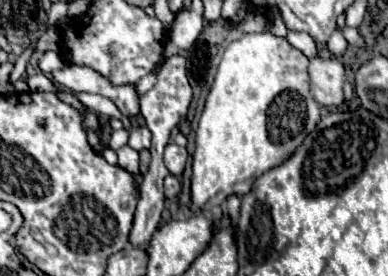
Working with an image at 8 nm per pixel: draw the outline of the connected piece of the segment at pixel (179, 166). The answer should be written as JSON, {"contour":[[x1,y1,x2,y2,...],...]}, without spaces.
{"contour":[[170,142,164,150,164,164,170,170,170,174,174,174,174,176,182,176,184,166,186,166,186,158,188,158,186,148,176,146,174,142]]}

